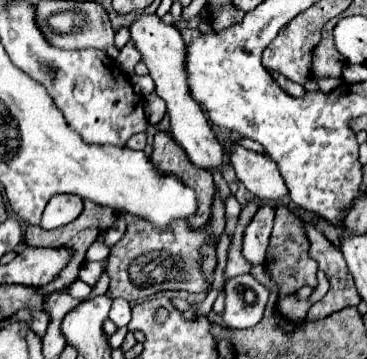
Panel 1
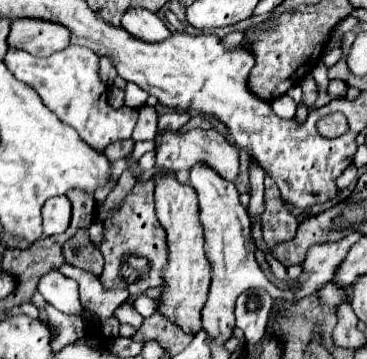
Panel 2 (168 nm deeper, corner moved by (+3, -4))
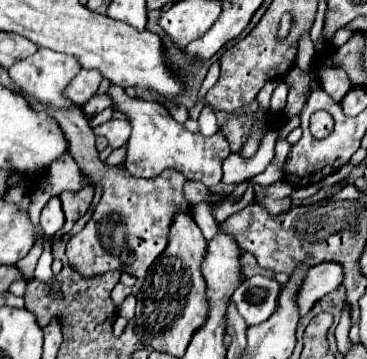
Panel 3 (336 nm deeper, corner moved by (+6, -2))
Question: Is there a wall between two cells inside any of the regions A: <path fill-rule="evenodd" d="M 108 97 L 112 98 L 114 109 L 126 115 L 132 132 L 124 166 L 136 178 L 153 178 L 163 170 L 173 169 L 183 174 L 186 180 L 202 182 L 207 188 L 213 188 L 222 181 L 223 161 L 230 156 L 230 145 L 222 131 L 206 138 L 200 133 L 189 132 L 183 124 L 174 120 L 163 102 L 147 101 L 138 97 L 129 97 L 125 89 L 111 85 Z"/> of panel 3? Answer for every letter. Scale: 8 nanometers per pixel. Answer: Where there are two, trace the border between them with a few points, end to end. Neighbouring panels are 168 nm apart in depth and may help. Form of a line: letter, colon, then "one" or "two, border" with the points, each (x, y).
A: one

